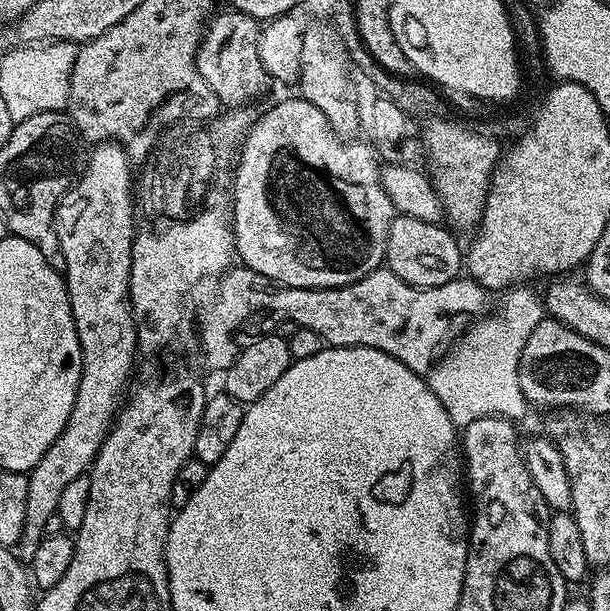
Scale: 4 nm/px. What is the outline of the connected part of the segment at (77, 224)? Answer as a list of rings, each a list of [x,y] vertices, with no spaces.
[[[107,142],[98,143],[92,148],[93,151],[88,152],[87,162],[84,164],[83,170],[80,172],[79,178],[70,186],[69,190],[61,196],[57,203],[57,211],[53,214],[53,227],[57,231],[57,240],[61,246],[61,252],[65,258],[65,270],[63,278],[65,280],[65,288],[69,294],[69,304],[71,305],[71,313],[75,321],[75,329],[79,337],[79,345],[81,346],[81,376],[79,377],[79,389],[75,393],[75,405],[71,405],[71,417],[67,417],[67,425],[63,425],[63,433],[59,433],[59,437],[55,437],[55,441],[51,445],[51,449],[47,449],[47,453],[43,453],[43,457],[39,457],[39,461],[33,466],[33,470],[28,472],[29,480],[27,481],[27,517],[23,523],[23,533],[19,544],[19,554],[22,560],[28,561],[35,557],[35,549],[39,549],[41,540],[46,534],[44,526],[47,520],[57,514],[57,506],[59,505],[59,497],[67,489],[67,485],[71,485],[71,481],[75,481],[75,477],[86,474],[92,468],[95,457],[99,453],[99,449],[103,445],[105,436],[109,434],[110,426],[115,418],[115,412],[118,410],[119,402],[117,398],[121,395],[121,390],[125,387],[125,382],[129,379],[129,374],[133,371],[133,358],[138,358],[139,348],[137,345],[137,325],[133,318],[133,304],[129,302],[129,278],[131,277],[131,261],[133,260],[133,240],[135,238],[135,226],[133,227],[133,203],[135,207],[135,195],[131,190],[129,192],[129,167],[131,168],[131,160],[125,153],[125,148],[119,143]]]

